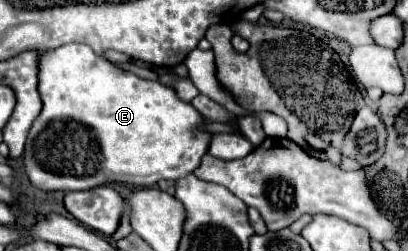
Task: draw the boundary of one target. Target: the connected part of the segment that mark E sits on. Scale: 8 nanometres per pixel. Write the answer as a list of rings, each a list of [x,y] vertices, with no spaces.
[[[82,43],[40,51],[38,91],[42,97],[42,115],[38,115],[30,127],[24,149],[24,169],[30,183],[42,191],[82,191],[108,183],[154,187],[162,179],[176,181],[200,165],[212,137],[210,133],[196,131],[206,119],[190,103],[180,101],[170,87],[122,71],[114,63],[94,55],[94,51]]]

